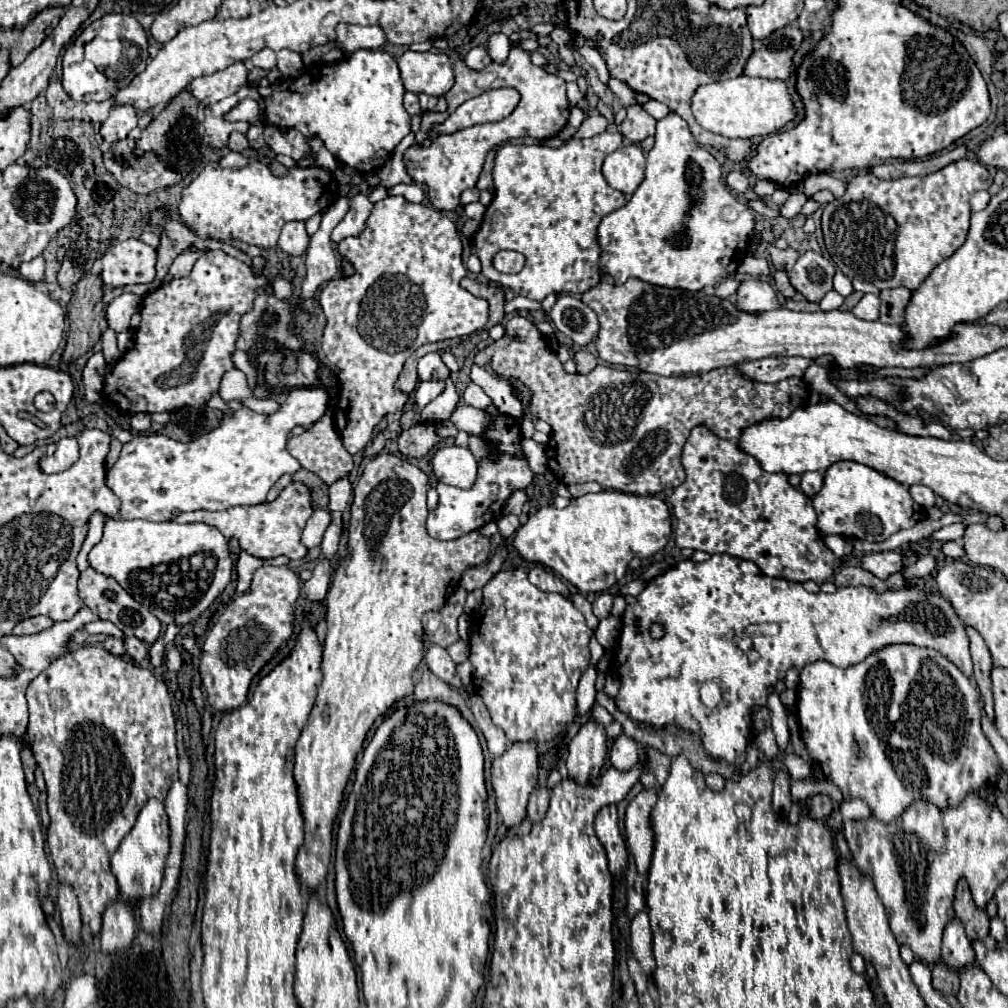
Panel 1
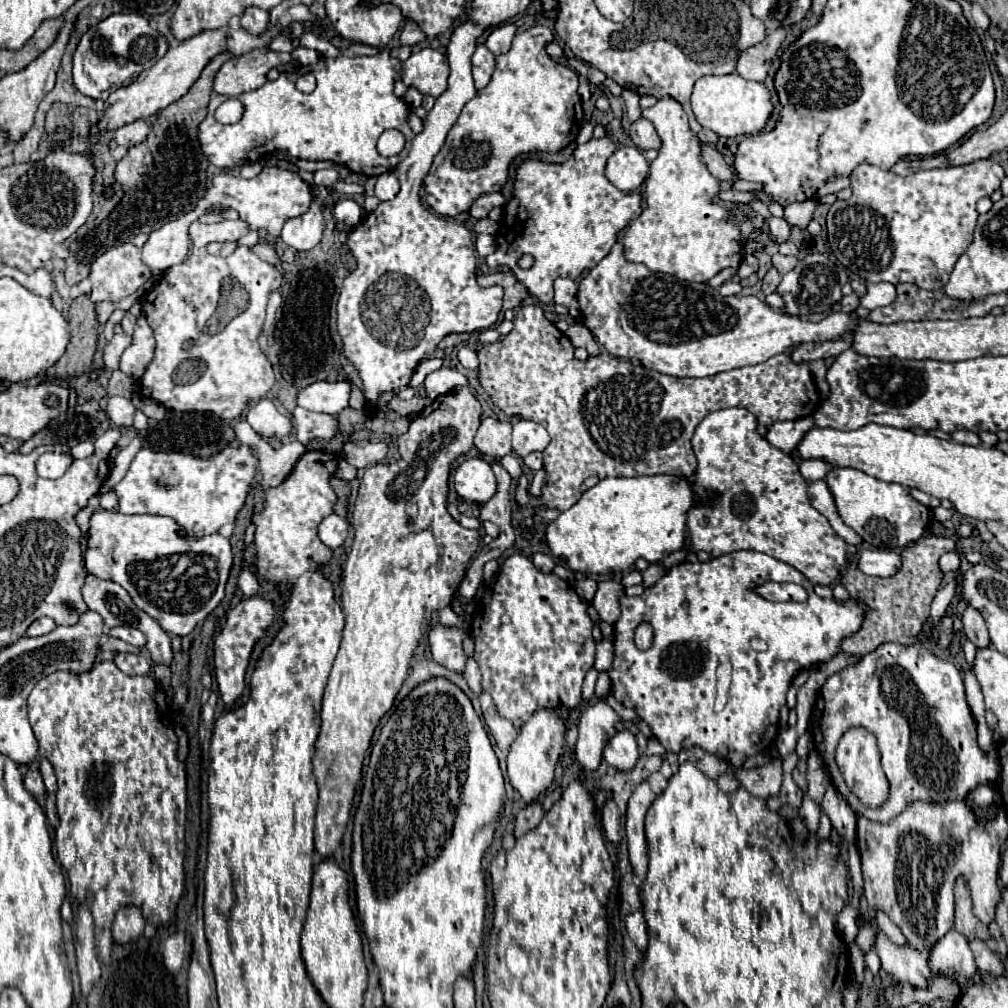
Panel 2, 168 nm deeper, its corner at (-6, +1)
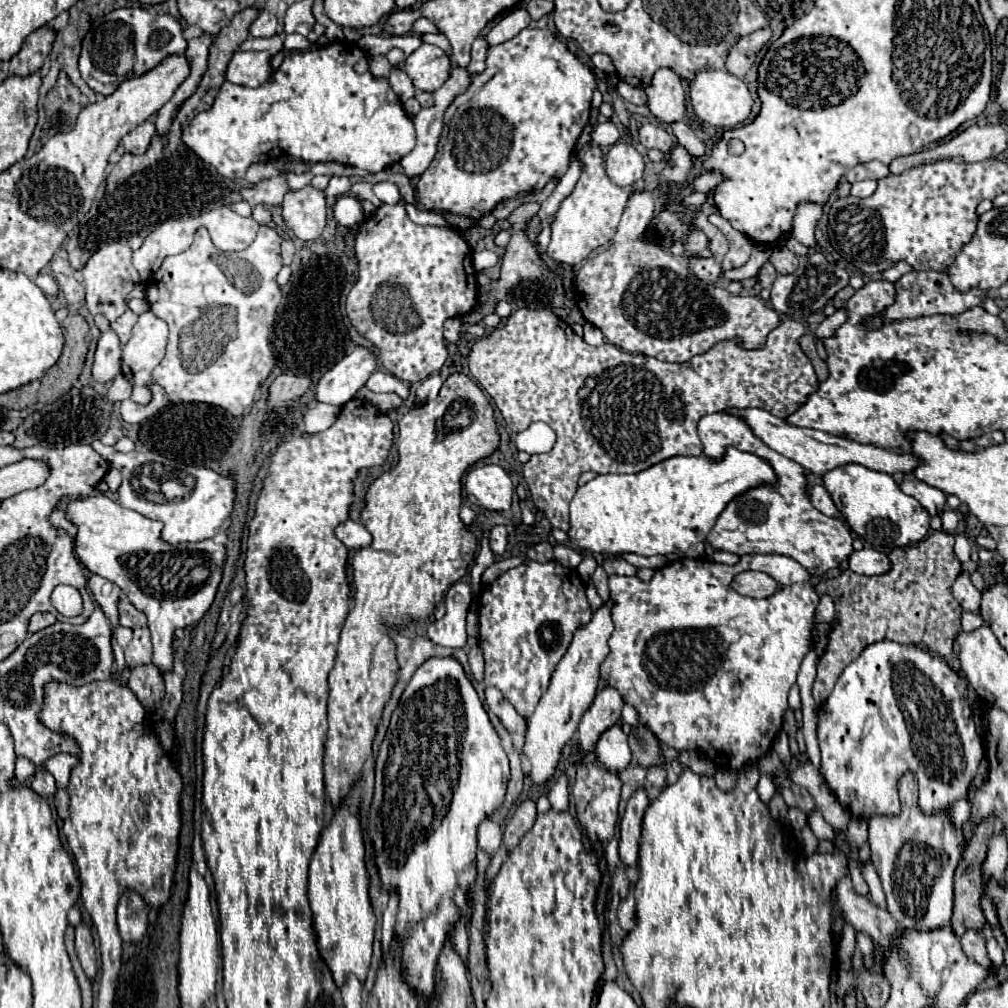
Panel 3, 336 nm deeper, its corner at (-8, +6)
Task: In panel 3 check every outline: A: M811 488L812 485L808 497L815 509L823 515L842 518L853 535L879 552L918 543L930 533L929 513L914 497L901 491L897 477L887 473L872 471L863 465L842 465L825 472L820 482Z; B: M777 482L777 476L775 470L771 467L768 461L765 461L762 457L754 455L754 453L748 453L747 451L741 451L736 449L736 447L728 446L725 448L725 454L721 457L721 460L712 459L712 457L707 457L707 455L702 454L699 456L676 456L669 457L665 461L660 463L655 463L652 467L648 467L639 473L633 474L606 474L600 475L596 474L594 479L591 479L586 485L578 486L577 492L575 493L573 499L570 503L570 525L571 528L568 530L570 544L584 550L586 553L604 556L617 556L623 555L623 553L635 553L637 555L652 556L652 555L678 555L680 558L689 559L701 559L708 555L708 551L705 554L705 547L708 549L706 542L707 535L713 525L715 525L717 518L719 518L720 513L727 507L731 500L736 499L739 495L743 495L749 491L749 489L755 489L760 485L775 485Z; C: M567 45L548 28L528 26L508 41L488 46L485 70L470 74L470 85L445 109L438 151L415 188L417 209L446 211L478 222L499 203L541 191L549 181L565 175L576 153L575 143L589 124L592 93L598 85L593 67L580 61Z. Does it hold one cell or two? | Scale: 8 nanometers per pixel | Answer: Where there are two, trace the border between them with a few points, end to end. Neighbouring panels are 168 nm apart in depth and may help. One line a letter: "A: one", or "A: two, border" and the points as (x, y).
A: two, border (820, 481), (831, 499), (840, 516)
B: one
C: one

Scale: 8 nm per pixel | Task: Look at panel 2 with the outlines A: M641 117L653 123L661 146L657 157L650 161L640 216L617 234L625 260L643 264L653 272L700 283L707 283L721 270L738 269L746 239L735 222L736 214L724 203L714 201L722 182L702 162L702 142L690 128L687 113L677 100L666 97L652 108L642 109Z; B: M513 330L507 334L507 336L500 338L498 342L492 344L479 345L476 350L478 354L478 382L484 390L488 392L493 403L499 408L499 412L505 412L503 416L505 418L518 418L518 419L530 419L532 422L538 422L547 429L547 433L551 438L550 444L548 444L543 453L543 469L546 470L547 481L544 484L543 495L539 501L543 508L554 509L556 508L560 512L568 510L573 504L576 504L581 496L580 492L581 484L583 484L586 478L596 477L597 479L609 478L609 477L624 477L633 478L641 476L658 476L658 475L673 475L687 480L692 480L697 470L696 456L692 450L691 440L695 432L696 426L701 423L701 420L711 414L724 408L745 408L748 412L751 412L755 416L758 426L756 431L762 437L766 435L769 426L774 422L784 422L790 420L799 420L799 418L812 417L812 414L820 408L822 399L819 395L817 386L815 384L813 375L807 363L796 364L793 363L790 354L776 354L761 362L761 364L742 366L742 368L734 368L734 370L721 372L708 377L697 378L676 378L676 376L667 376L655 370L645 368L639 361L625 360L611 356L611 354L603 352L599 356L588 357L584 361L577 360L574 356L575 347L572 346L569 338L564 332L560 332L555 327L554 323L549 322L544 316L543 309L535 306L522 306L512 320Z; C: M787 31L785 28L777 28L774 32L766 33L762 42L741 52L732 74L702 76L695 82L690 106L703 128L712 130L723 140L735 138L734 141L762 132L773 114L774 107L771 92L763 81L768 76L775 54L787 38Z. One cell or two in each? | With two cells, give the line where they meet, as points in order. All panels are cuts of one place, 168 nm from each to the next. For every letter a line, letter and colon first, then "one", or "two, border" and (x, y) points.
A: one
B: one
C: two, border (734, 71), (746, 79), (762, 82)

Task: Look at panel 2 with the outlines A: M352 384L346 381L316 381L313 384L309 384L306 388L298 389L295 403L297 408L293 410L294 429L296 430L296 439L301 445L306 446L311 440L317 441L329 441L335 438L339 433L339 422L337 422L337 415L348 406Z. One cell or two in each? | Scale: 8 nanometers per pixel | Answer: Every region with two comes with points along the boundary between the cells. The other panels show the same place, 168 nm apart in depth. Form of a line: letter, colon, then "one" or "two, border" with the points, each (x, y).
A: two, border (297, 405), (305, 407), (310, 411), (333, 413), (336, 415)

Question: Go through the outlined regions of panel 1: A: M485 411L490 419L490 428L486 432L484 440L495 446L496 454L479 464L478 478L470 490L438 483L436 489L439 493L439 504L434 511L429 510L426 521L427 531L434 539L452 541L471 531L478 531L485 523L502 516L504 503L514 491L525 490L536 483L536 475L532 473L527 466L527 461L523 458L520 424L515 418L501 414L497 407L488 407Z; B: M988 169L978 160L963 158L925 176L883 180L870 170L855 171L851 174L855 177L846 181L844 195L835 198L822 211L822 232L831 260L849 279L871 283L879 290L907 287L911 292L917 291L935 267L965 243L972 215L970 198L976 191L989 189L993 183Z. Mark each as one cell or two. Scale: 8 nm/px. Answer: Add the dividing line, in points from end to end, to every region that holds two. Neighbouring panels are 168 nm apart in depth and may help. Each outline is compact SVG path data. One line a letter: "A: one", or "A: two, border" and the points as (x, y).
A: one
B: one

